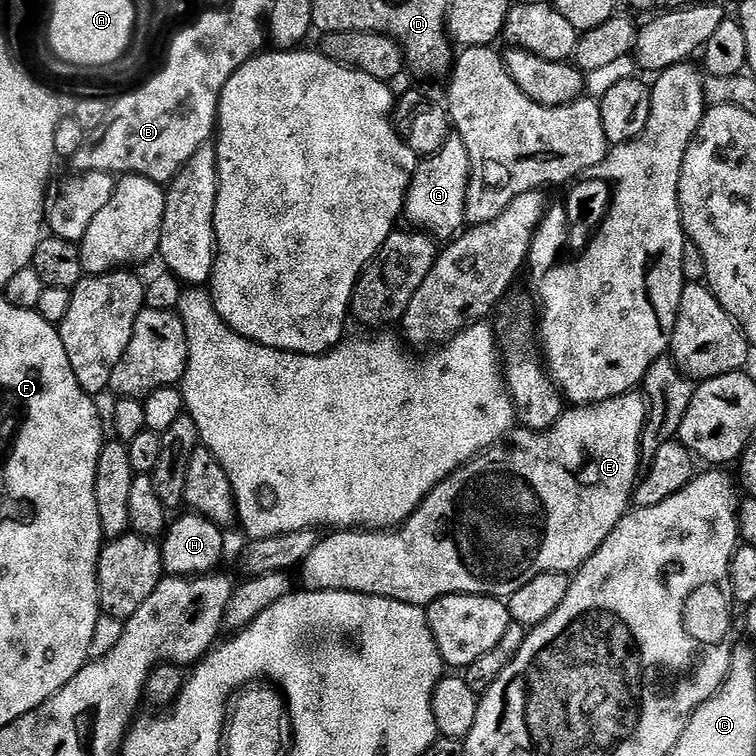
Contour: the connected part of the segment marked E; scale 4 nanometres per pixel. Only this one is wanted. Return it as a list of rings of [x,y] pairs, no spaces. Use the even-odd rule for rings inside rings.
[[[633,390],[601,404],[581,404],[569,407],[560,415],[558,422],[554,422],[554,426],[546,432],[532,432],[523,426],[513,427],[510,432],[512,444],[497,442],[491,448],[484,449],[473,460],[469,460],[455,472],[451,472],[441,484],[432,487],[430,494],[424,497],[415,512],[411,512],[403,523],[389,527],[387,530],[336,530],[328,534],[325,540],[324,537],[317,539],[314,550],[310,550],[310,554],[304,559],[302,565],[303,587],[309,592],[357,592],[367,596],[381,596],[407,604],[427,606],[443,596],[506,598],[510,594],[514,594],[514,590],[526,586],[526,582],[530,582],[530,578],[538,578],[538,574],[546,574],[547,572],[575,573],[599,550],[602,542],[606,542],[606,538],[612,533],[614,526],[618,526],[624,513],[629,511],[632,504],[632,494],[638,483],[638,473],[642,468],[640,439],[647,418],[648,402],[644,399],[644,393],[640,390]]]

